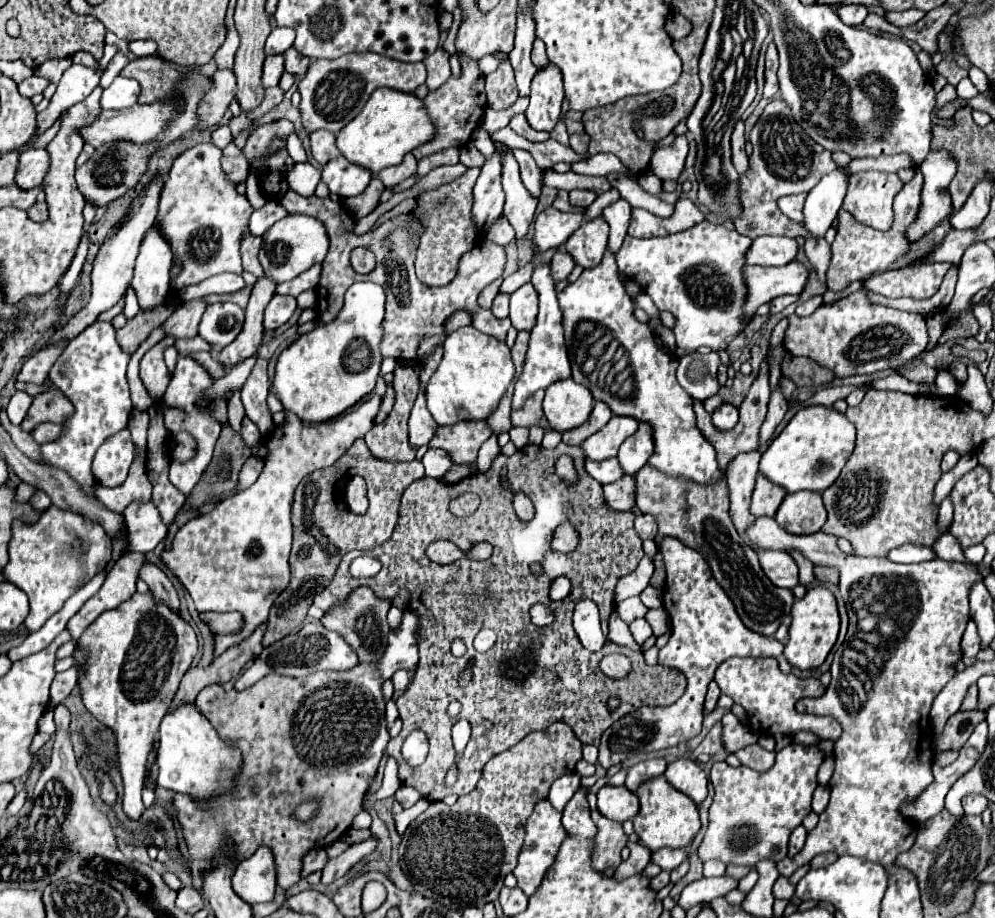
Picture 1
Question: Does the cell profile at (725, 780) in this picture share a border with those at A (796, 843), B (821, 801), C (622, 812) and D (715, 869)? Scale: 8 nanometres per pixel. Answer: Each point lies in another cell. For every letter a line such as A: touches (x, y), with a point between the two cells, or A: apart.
A: touches (789, 838)
B: touches (812, 797)
C: apart
D: touches (717, 860)

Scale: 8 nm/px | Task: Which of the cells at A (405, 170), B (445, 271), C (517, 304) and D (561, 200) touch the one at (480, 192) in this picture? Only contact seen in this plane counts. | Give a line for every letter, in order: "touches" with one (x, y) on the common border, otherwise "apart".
A: apart
B: touches (472, 205)
C: apart
D: apart

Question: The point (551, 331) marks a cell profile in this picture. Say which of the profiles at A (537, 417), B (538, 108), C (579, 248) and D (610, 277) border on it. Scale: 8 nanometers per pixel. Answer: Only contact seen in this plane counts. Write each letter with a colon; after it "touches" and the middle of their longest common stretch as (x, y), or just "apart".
A: touches (527, 398)
B: apart
C: apart
D: touches (563, 334)

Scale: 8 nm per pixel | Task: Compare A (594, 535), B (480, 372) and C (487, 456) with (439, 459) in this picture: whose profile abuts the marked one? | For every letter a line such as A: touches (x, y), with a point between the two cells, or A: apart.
A: touches (431, 477)
B: apart
C: apart

